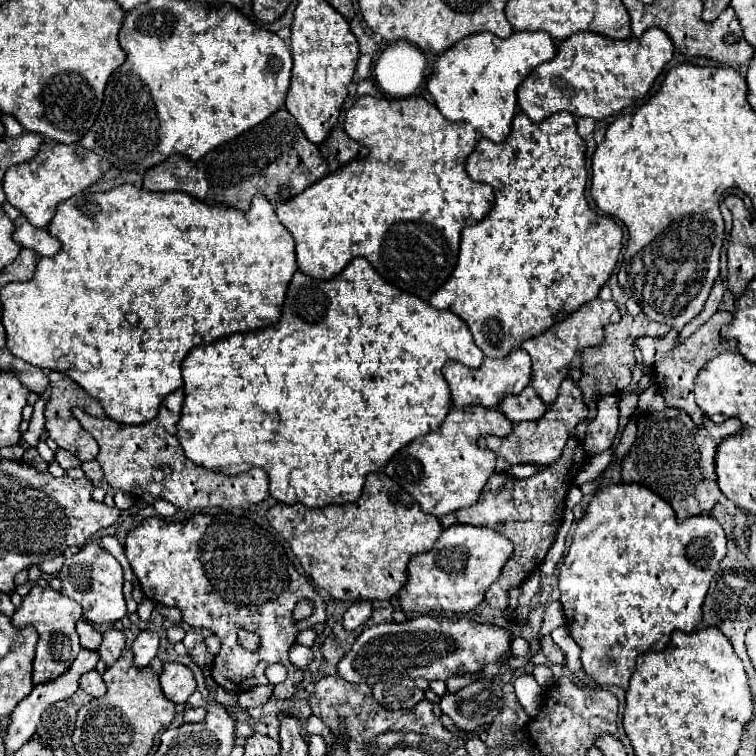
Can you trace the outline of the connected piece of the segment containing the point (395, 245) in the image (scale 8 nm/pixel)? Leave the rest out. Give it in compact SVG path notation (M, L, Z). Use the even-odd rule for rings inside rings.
M360 96L354 106L346 112L346 120L344 120L344 130L350 138L354 138L356 142L360 142L362 146L366 146L370 150L368 158L362 160L353 160L343 166L342 168L328 174L312 184L308 190L300 192L296 198L290 198L288 202L282 202L278 208L276 208L276 216L278 220L284 224L284 228L294 236L296 240L296 262L298 262L298 268L312 276L312 278L320 278L320 280L328 280L336 274L340 274L344 270L344 266L356 258L356 256L362 256L366 258L376 270L378 274L390 282L392 286L396 286L398 290L402 292L408 292L408 294L414 294L422 300L428 300L432 292L436 292L452 274L454 266L456 266L456 260L458 260L458 246L460 246L460 232L464 226L470 226L470 224L476 224L480 222L494 206L494 190L492 186L484 184L484 182L474 182L468 174L466 174L466 158L472 154L474 146L476 146L476 130L466 124L466 122L450 122L446 120L440 110L428 102L426 98L422 96L416 96L416 98L400 98L400 100L386 100L386 98L374 98L374 96Z

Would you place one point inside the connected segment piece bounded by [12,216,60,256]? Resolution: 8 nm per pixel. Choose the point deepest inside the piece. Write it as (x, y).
(28, 236)

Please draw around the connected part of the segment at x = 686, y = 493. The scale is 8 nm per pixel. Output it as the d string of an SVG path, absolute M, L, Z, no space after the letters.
M664 408L660 412L644 412L638 416L638 436L630 454L622 460L622 480L638 482L670 502L678 522L688 516L706 514L720 496L714 472L714 454L722 438L738 434L740 420L730 418L722 424L706 418L704 426L696 426L694 420L680 408Z

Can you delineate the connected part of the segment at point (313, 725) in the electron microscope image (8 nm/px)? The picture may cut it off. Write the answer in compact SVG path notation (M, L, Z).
M311 715L306 723L305 730L308 735L310 734L322 734L324 736L324 740L326 742L326 750L330 751L330 746L332 744L332 735L330 729L322 722L321 719L317 716Z

